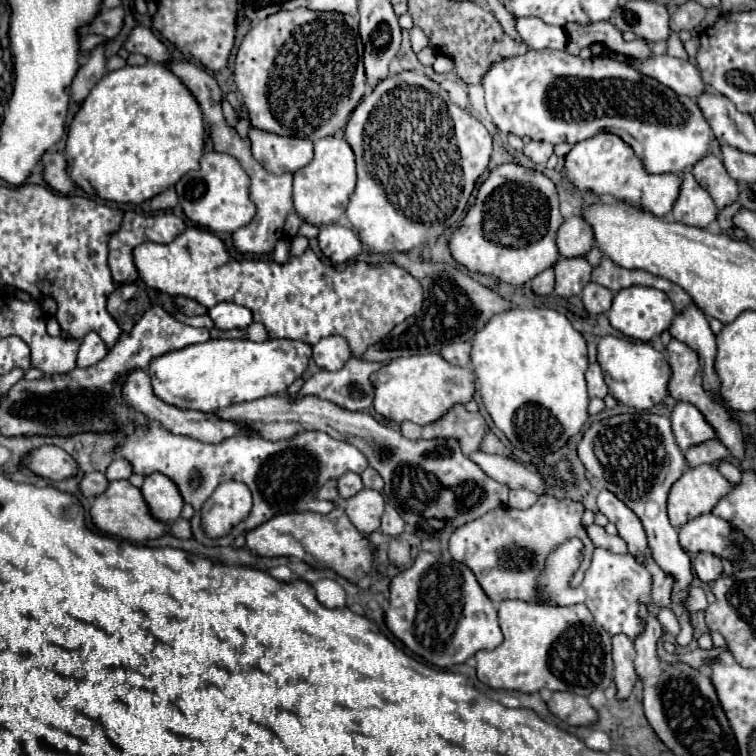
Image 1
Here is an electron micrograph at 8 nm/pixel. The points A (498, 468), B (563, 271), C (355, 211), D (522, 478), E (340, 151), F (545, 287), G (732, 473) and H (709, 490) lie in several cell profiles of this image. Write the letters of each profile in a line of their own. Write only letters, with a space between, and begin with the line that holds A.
A D
B
C
E
F
G
H

